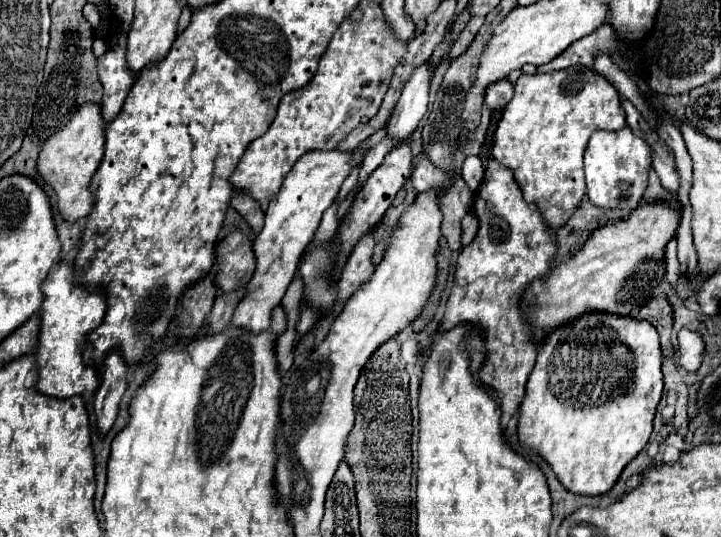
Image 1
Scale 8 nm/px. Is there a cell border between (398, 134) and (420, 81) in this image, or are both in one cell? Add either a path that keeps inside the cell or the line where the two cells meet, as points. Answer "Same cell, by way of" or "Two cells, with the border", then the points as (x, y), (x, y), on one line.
Same cell, by way of (407, 102)

